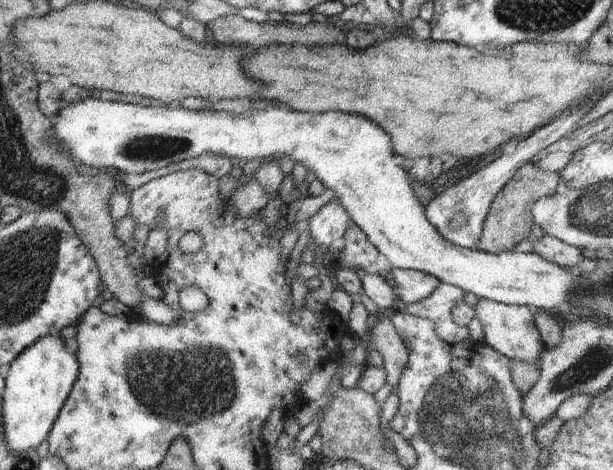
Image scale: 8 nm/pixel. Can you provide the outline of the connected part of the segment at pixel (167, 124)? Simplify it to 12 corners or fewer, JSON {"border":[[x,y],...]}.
{"border":[[142,107],[52,118],[76,164],[291,156],[394,269],[479,299],[566,306],[578,270],[446,240],[364,116]]}

